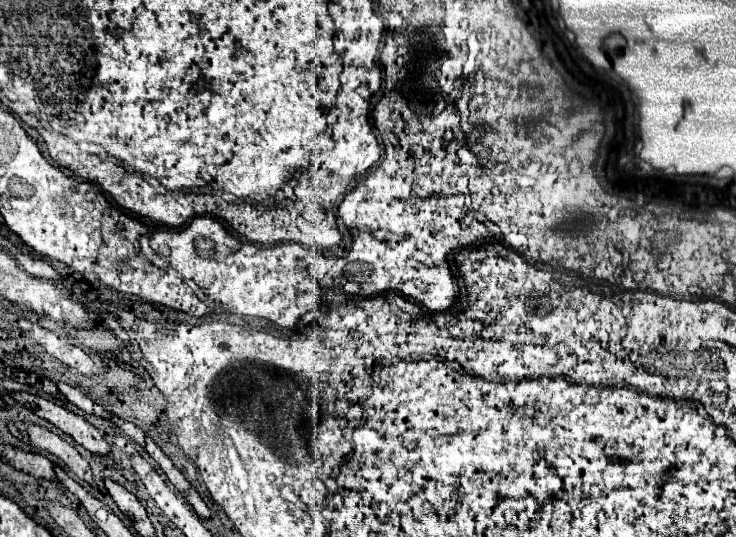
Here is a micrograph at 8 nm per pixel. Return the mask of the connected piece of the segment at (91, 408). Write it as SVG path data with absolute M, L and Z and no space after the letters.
M58 384L58 388L60 388L60 392L62 392L76 408L80 408L82 412L94 414L94 416L100 416L100 418L108 418L108 416L110 416L102 406L94 404L94 402L92 402L86 394L82 394L78 388L72 388L72 386L68 386L68 384Z

